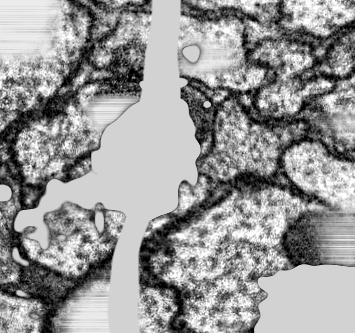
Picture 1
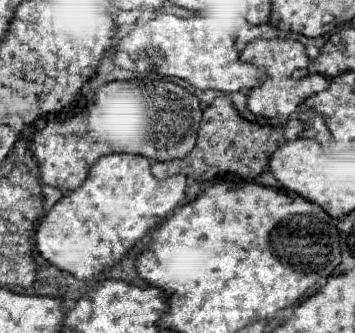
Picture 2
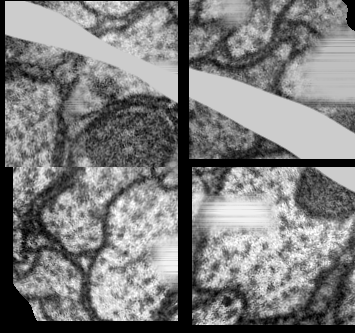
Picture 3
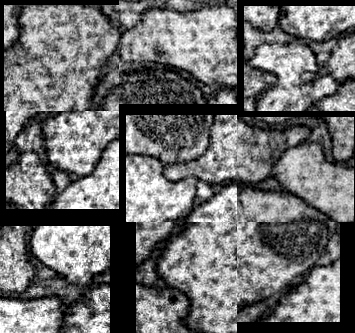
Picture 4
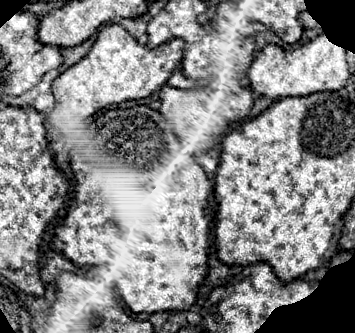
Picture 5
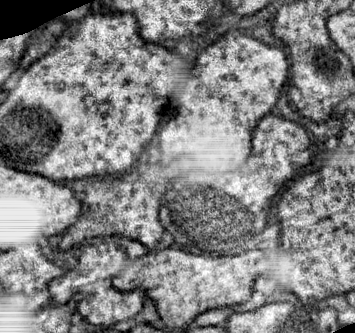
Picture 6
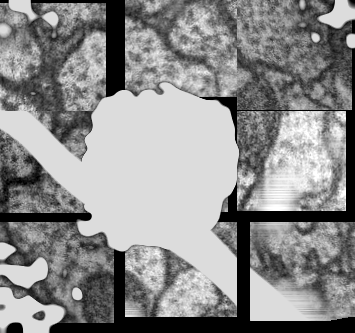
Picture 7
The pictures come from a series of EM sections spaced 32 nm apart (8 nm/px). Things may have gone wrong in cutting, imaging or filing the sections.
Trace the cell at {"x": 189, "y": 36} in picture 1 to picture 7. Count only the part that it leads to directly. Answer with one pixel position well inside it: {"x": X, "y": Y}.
{"x": 297, "y": 162}

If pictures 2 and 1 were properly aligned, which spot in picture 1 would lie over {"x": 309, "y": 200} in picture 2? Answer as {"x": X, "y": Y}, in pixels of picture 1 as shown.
{"x": 322, "y": 200}

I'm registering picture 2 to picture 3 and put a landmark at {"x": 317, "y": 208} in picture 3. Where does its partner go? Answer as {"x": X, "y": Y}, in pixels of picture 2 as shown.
{"x": 286, "y": 254}

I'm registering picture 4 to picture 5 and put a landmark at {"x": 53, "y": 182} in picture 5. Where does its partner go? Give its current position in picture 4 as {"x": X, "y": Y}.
{"x": 84, "y": 97}

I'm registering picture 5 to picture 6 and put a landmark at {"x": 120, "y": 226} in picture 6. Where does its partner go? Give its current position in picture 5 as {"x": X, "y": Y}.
{"x": 205, "y": 96}

